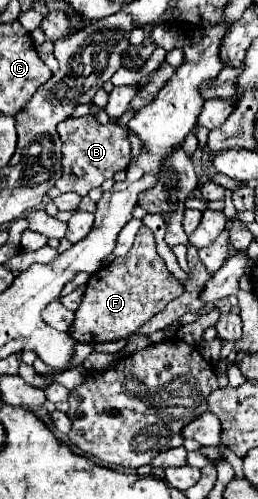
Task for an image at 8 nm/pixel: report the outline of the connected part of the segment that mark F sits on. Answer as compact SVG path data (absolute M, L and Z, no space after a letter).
M142 225L132 249L126 255L116 257L110 265L90 275L82 303L76 311L76 319L68 333L78 343L88 345L126 339L134 331L138 331L142 323L146 323L150 317L154 317L182 293L184 285L178 279L174 279L174 275L166 269L162 257L156 253L156 241L152 231Z

